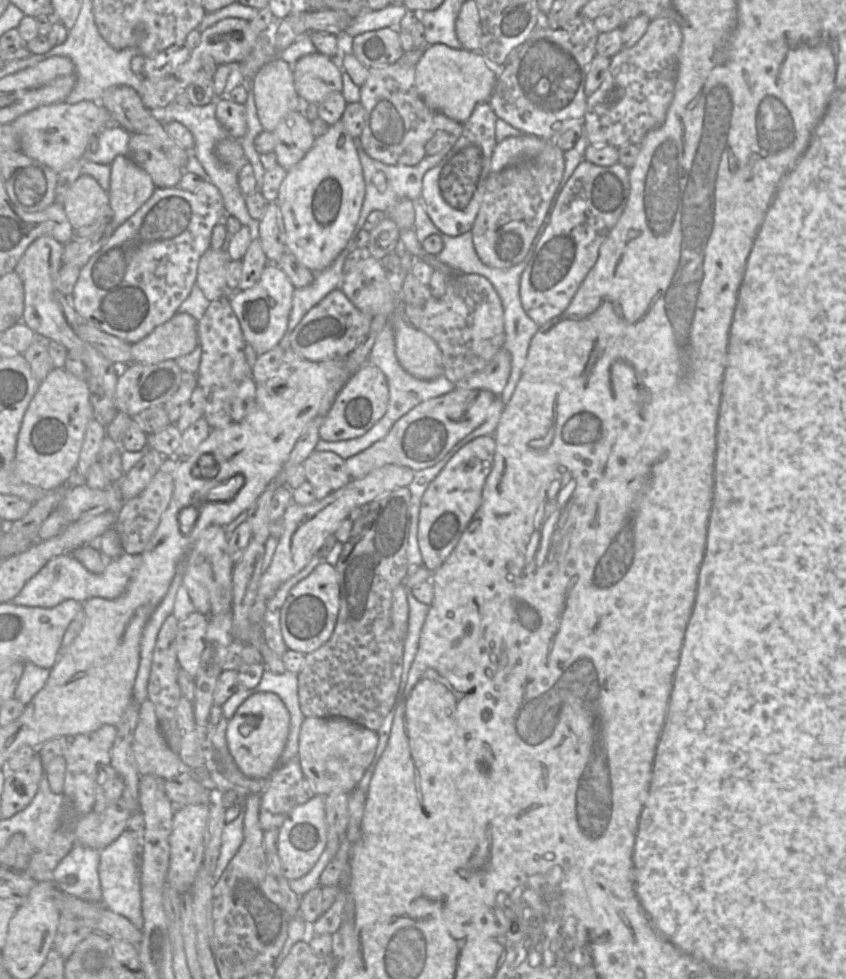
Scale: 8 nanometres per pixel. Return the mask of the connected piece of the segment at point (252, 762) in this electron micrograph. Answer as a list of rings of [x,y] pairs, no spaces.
[[[271,692],[250,695],[227,721],[226,742],[230,757],[240,772],[266,779],[274,772],[289,734],[290,715],[282,700]]]

